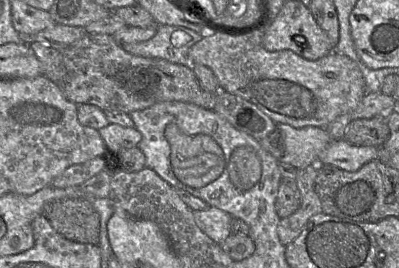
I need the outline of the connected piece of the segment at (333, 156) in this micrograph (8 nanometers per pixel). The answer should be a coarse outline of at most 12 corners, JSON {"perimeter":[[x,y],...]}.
{"perimeter":[[341,139],[328,145],[318,164],[356,171],[379,159],[380,147]]}

